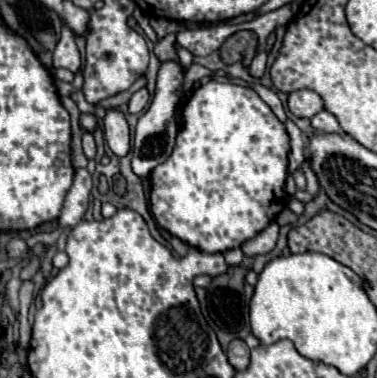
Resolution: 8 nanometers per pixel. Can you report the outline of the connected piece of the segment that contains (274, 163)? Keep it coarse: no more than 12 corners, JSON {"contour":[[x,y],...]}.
{"contour":[[208,81],[152,171],[170,235],[240,247],[284,207],[290,139]]}

